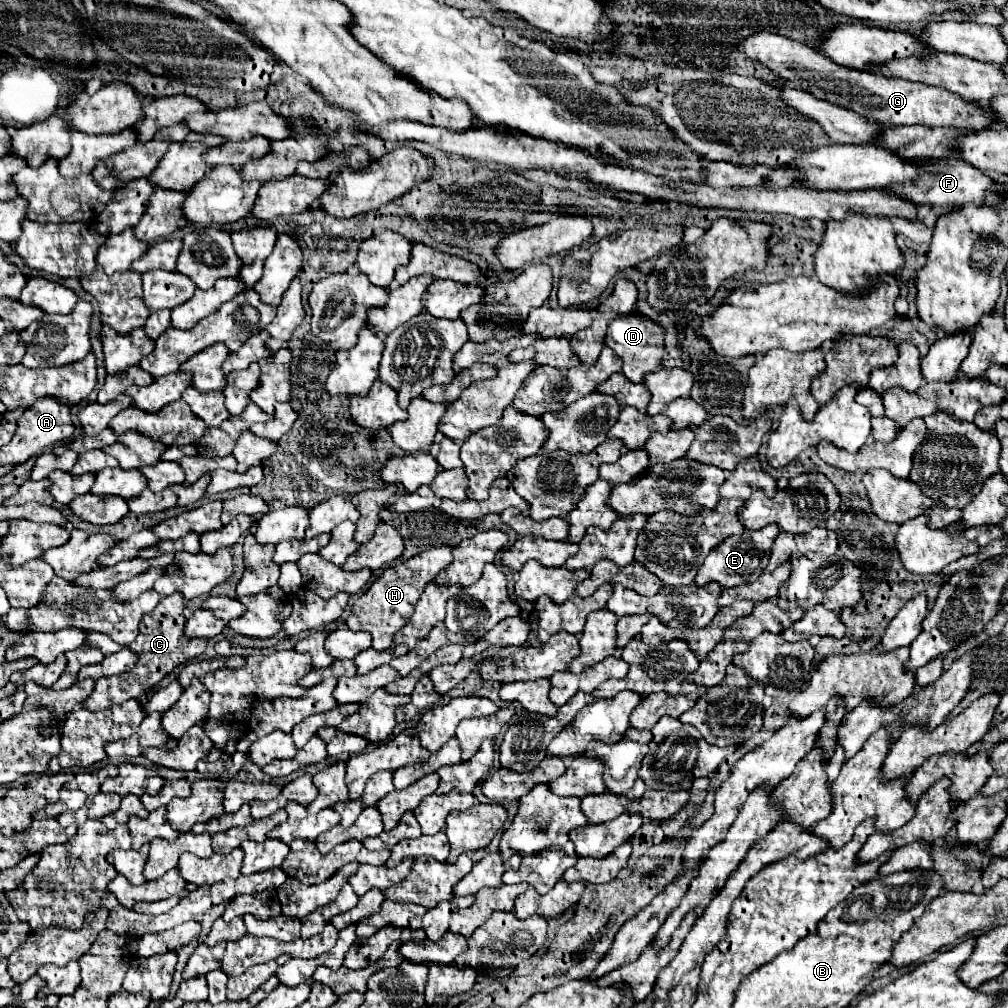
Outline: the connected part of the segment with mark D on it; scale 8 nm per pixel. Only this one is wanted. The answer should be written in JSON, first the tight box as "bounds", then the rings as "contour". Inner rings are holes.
{"bounds":[604,313,666,383],"contour":[[[632,313],[632,315],[618,315],[616,319],[612,319],[612,323],[608,323],[608,333],[604,341],[624,361],[624,369],[622,369],[624,375],[634,383],[640,383],[646,373],[660,369],[662,355],[666,353],[664,337],[666,337],[666,329],[660,323],[652,321],[646,315]]]}

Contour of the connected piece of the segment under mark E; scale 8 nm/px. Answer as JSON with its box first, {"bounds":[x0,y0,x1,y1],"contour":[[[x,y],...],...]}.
{"bounds":[694,523,780,587],"contour":[[[774,523],[774,525],[766,525],[760,531],[750,531],[750,535],[744,533],[744,535],[732,535],[724,539],[720,545],[716,545],[708,553],[704,565],[696,573],[694,583],[702,587],[710,581],[718,581],[722,587],[738,587],[738,585],[756,581],[768,567],[768,555],[772,551],[772,541],[776,539],[778,533],[780,533],[780,527],[776,527]]]}

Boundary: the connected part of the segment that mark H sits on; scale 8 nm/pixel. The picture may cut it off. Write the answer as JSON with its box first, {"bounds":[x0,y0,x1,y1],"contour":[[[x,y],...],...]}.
{"bounds":[346,547,452,651],"contour":[[[436,547],[436,549],[418,553],[418,555],[410,557],[408,561],[402,561],[402,563],[396,563],[396,565],[384,569],[382,575],[368,587],[368,591],[362,593],[354,601],[350,615],[346,617],[346,625],[354,631],[372,633],[372,649],[376,649],[376,651],[388,649],[392,645],[394,633],[400,631],[406,625],[406,621],[410,619],[426,583],[432,581],[450,561],[452,561],[452,549]]]}

